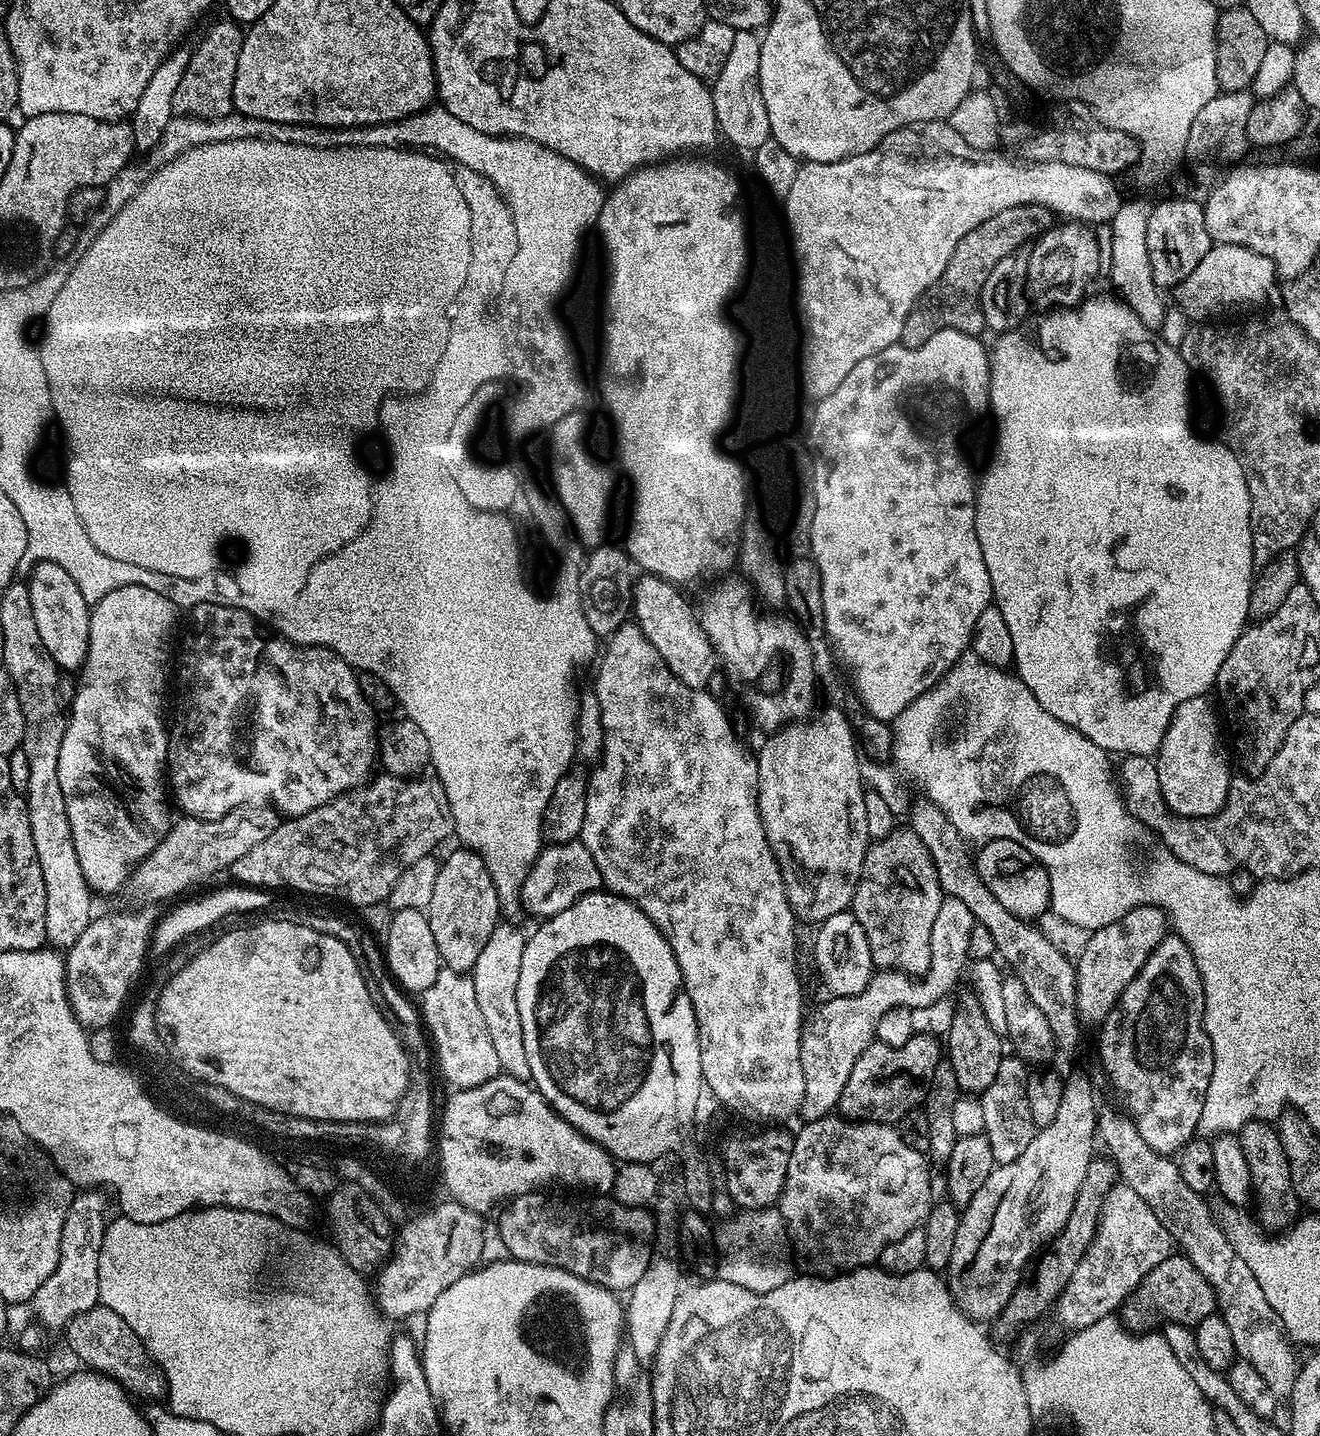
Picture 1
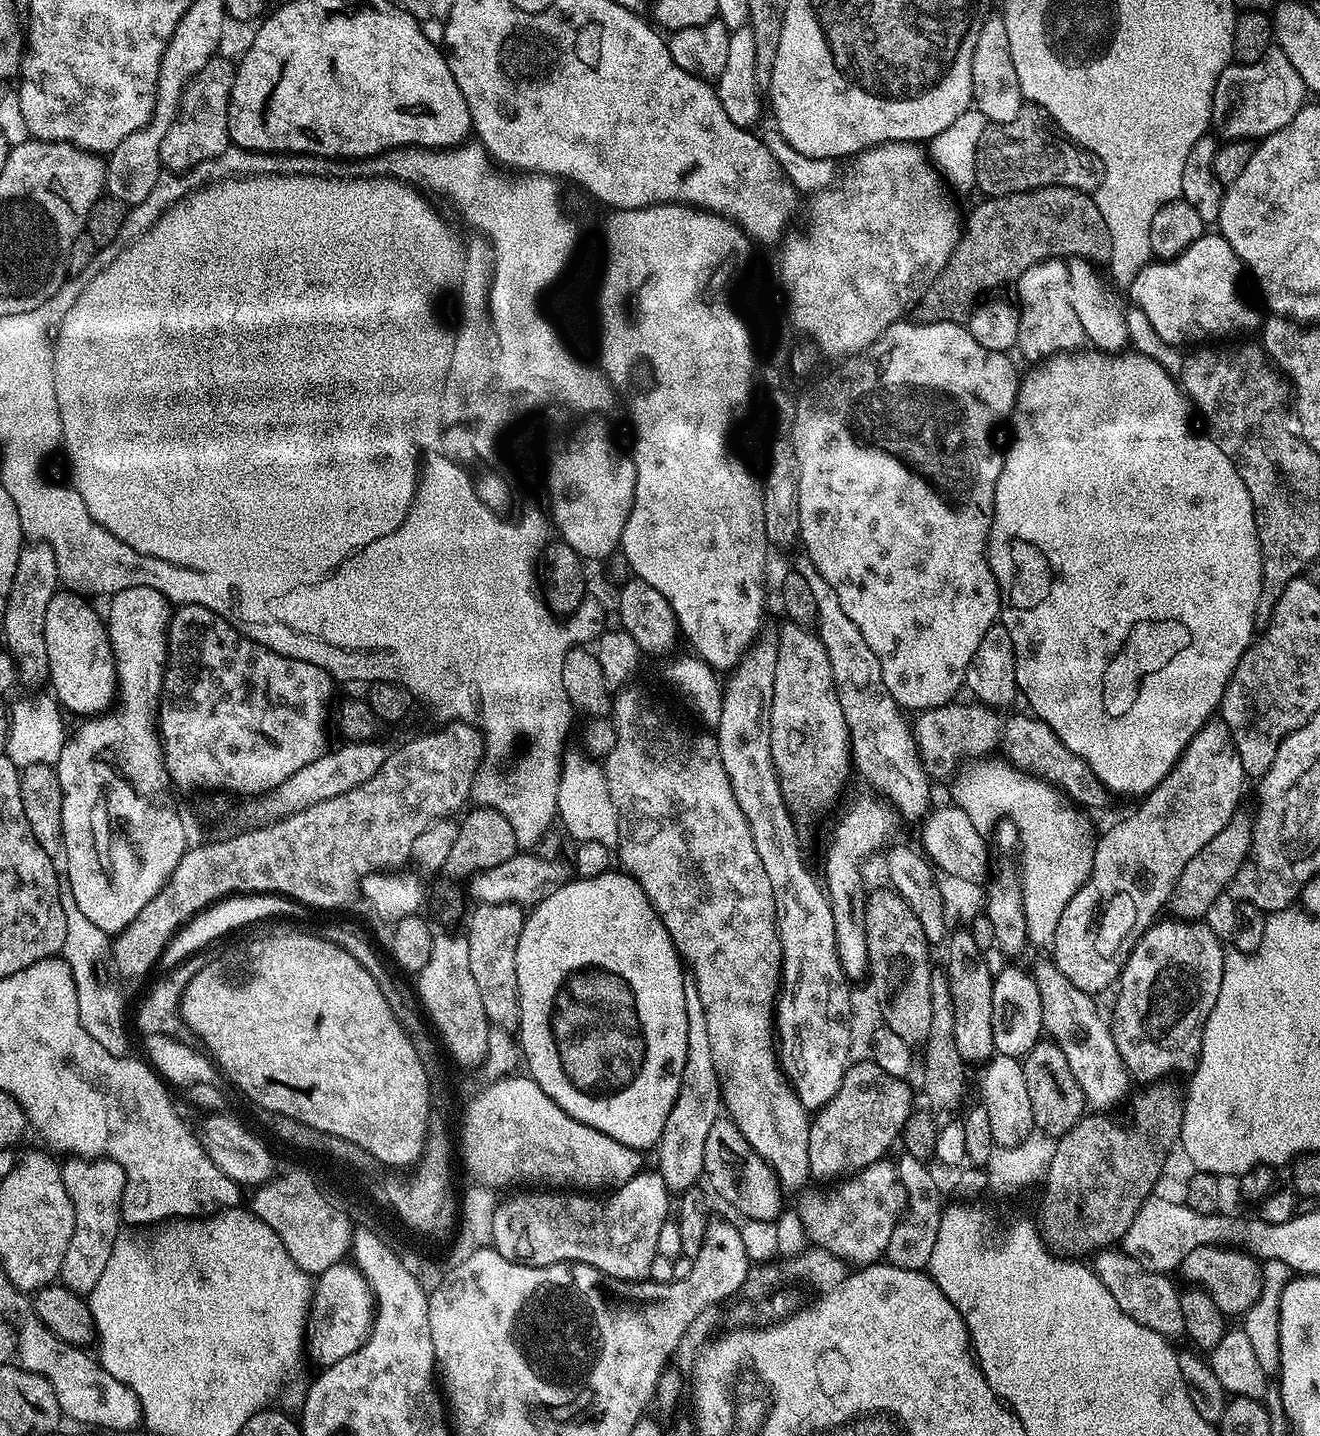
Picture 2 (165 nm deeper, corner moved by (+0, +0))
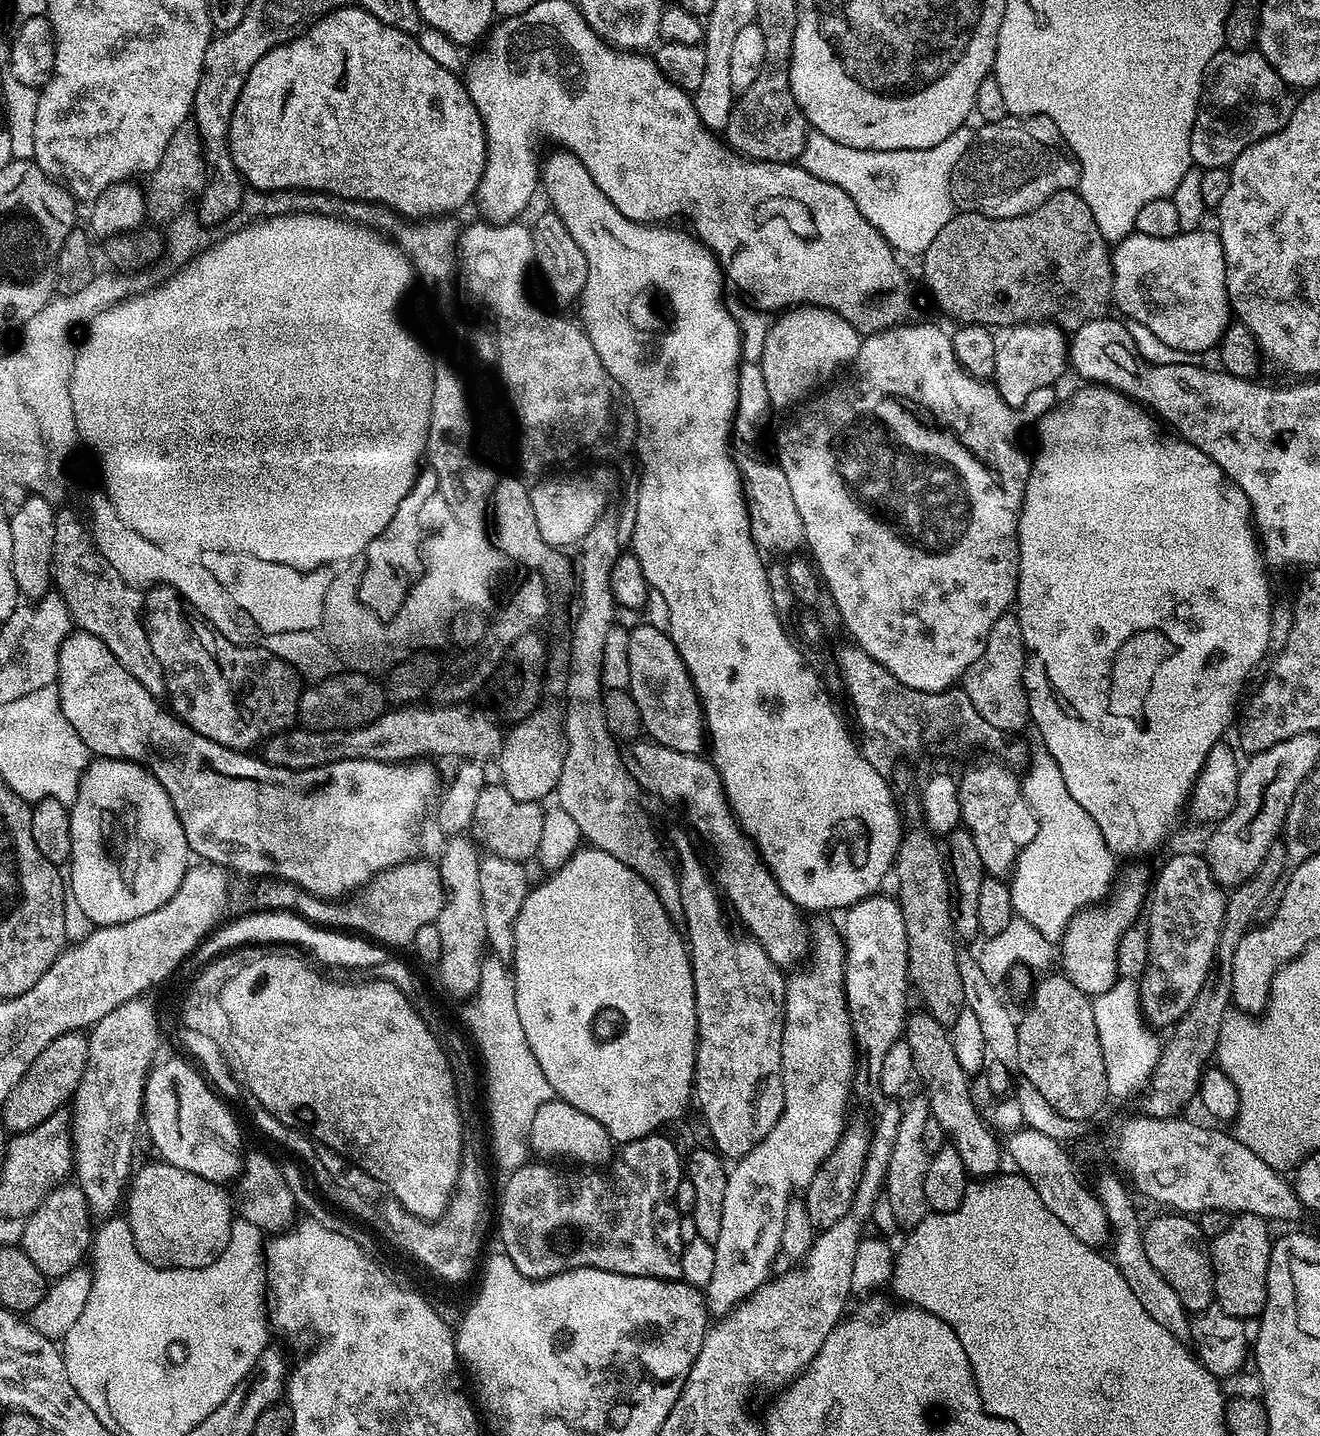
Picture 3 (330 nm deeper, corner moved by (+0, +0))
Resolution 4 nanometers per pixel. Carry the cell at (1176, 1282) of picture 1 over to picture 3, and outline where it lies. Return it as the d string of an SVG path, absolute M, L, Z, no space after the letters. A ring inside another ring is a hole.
M1249 1212L1237 1215L1230 1230L1218 1234L1210 1241L1212 1277L1214 1278L1214 1300L1222 1311L1239 1320L1259 1317L1268 1297L1268 1267L1274 1243L1273 1233L1268 1233L1269 1221Z

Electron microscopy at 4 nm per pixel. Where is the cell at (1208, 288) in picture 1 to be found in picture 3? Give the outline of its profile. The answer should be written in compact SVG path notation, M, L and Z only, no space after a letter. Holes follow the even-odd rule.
M1199 228L1193 232L1183 232L1170 238L1151 238L1150 235L1133 232L1115 245L1119 248L1120 252L1113 252L1120 256L1120 264L1112 264L1113 303L1115 307L1127 312L1125 314L1127 317L1150 326L1150 330L1154 331L1154 334L1166 345L1182 350L1183 352L1204 352L1206 349L1216 348L1220 343L1222 334L1232 322L1228 285L1225 282L1225 254L1222 250L1221 240L1215 231L1206 232L1205 230L1204 228Z

